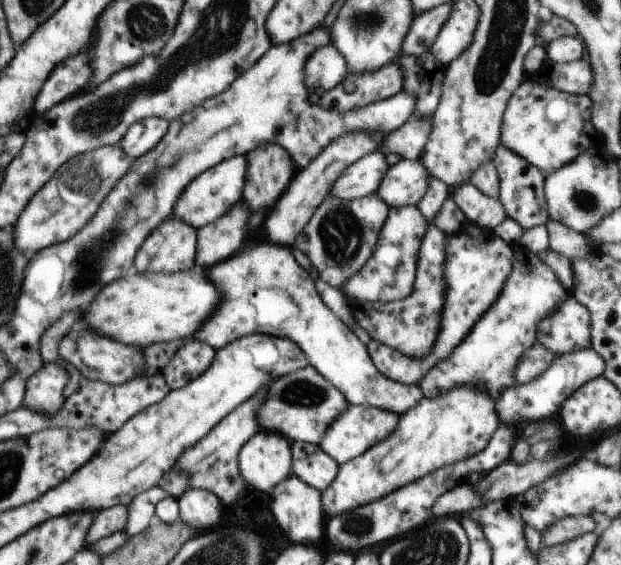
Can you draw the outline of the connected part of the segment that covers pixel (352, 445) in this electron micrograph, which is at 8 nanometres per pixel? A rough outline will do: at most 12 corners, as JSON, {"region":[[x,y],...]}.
{"region":[[350,406],[320,448],[339,465],[396,430],[399,414]]}

